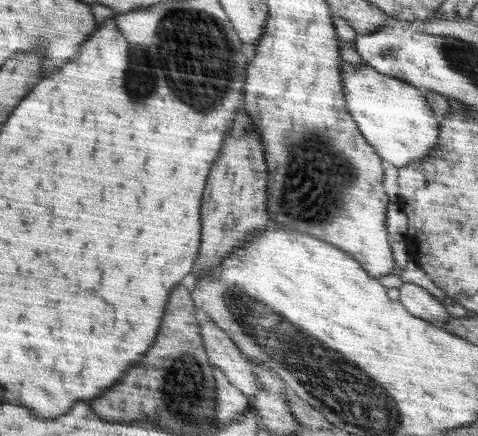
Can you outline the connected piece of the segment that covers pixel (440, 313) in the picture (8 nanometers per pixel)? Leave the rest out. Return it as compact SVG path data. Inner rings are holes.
M404 282L398 288L398 292L400 292L399 301L414 316L429 320L438 326L444 326L444 323L450 319L451 315L445 306L430 295L426 289L414 283Z

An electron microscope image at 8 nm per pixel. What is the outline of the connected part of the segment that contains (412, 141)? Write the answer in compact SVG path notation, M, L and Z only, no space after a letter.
M342 58L341 70L347 109L365 140L373 145L382 161L392 163L400 169L430 156L434 146L438 146L440 122L426 101L426 90L398 77L379 73L366 63L350 66Z

